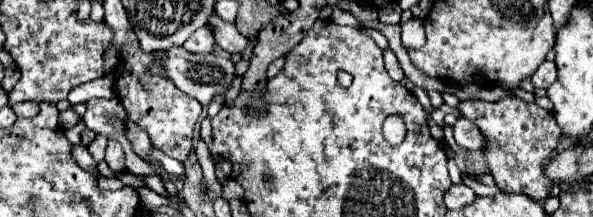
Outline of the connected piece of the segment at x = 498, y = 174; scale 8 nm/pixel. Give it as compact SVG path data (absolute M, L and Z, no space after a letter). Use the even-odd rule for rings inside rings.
M507 97L495 103L489 101L461 101L459 105L465 119L473 121L487 137L489 169L503 193L525 193L535 201L543 201L553 183L543 179L543 163L547 163L559 143L559 127L551 111L541 109L537 103L525 103L519 97Z

